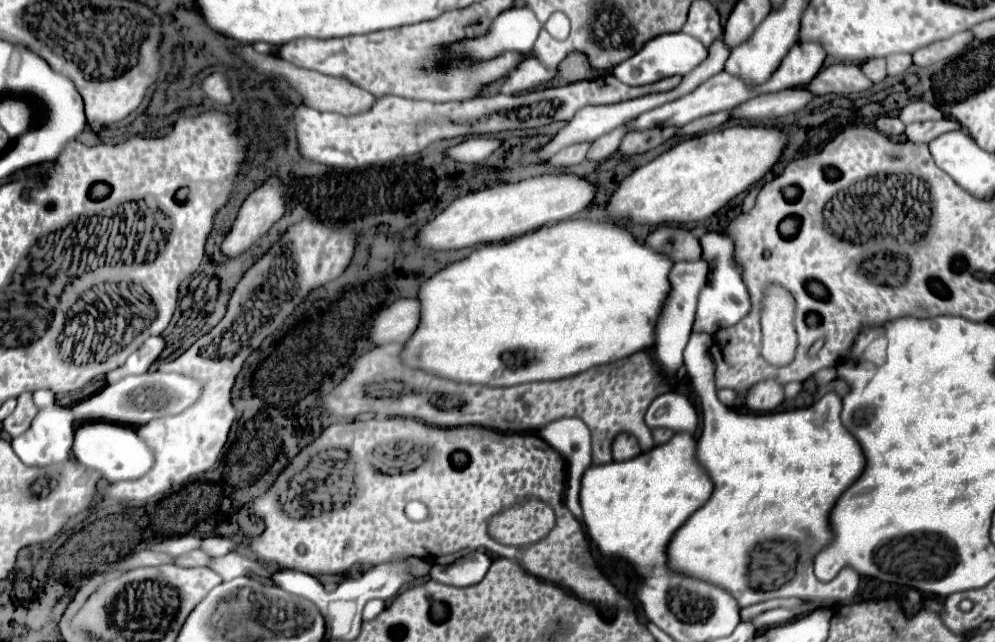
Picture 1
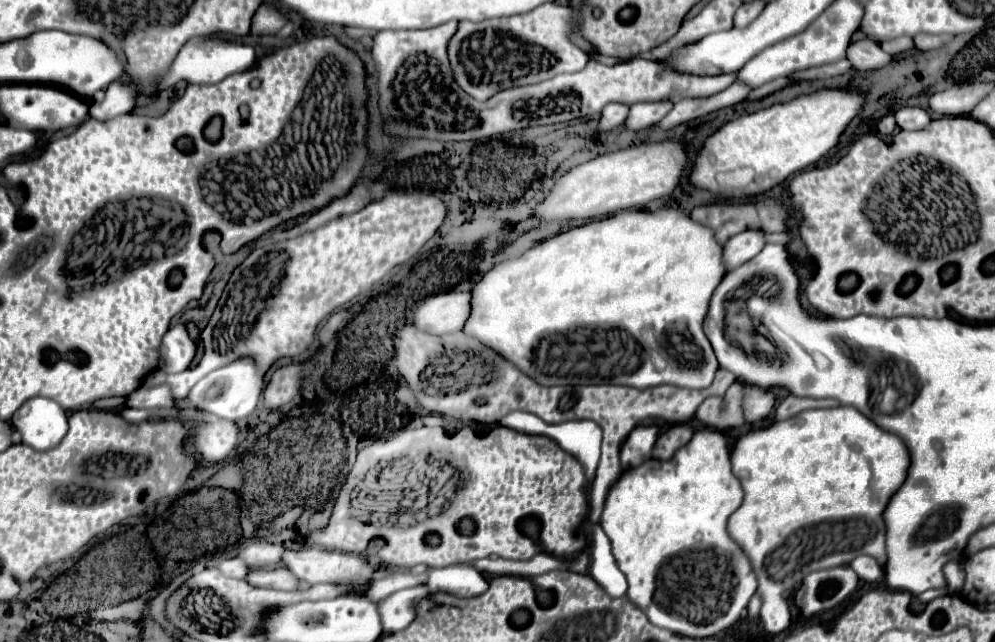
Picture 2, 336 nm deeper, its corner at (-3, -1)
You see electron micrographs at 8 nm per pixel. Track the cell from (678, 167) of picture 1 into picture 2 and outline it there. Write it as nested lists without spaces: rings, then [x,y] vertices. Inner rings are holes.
[[[819,90],[727,122],[711,134],[697,152],[689,182],[693,188],[707,190],[725,200],[763,194],[825,156],[837,144],[847,124],[857,116],[861,104],[863,98],[851,90]]]

